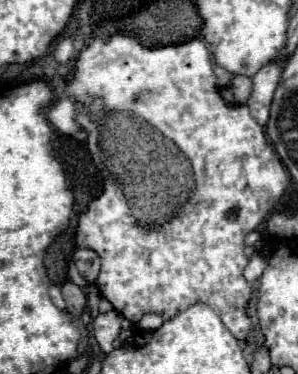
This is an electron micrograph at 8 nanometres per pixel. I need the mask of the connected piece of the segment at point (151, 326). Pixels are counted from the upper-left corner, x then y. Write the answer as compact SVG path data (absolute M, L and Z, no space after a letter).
M146 314L138 324L136 324L136 328L138 330L156 330L156 328L160 328L162 326L162 318L158 316L158 314Z

